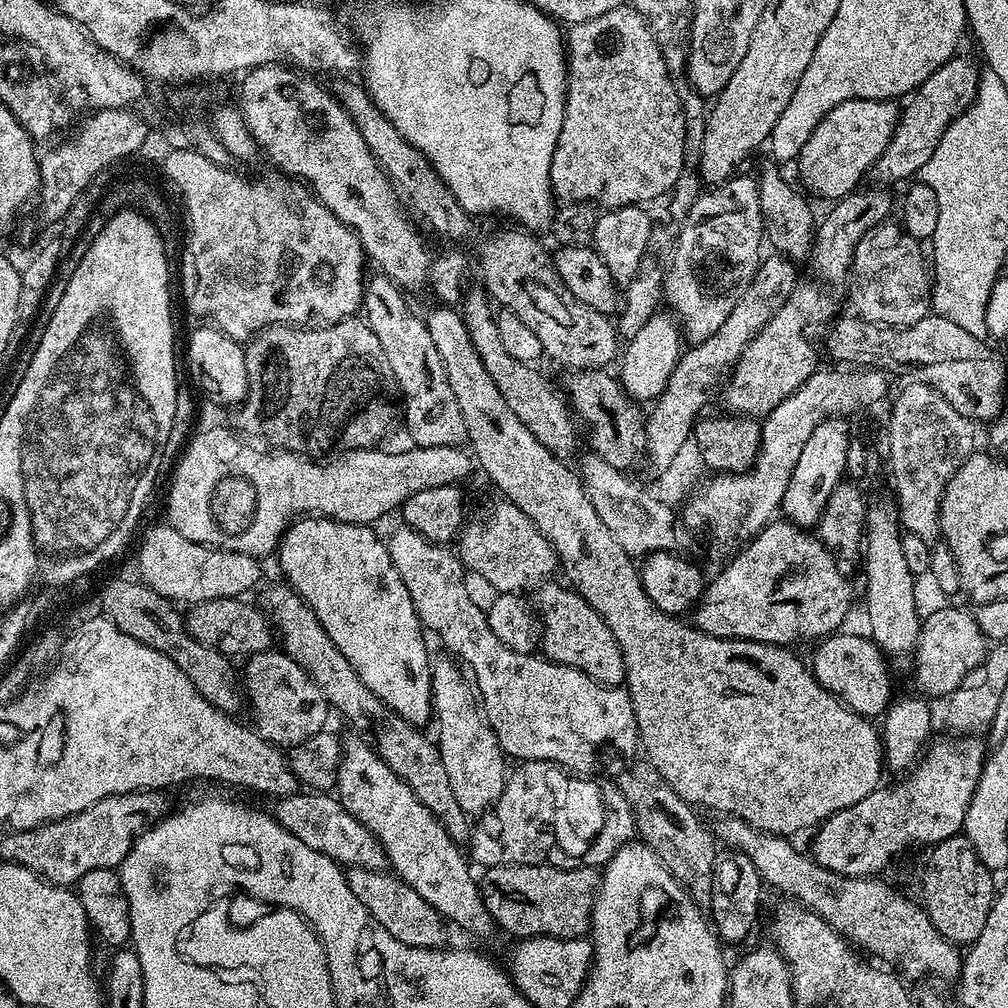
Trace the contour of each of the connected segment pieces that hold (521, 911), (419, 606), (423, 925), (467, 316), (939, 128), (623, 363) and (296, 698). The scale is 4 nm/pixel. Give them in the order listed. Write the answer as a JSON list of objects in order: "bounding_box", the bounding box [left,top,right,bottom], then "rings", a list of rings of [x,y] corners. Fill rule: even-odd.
[{"bounding_box":[480,864,599,939],"rings":[[[551,864],[496,865],[483,871],[480,878],[481,896],[493,923],[512,935],[528,939],[532,936],[579,939],[591,927],[592,906],[599,887],[599,873],[592,868],[558,868]]]},{"bounding_box":[386,526,640,774],"rings":[[[400,526],[400,529],[398,529],[392,537],[387,537],[386,543],[388,546],[388,553],[390,554],[390,562],[394,562],[394,570],[398,570],[402,582],[406,582],[406,590],[410,590],[410,598],[414,602],[421,625],[423,625],[429,633],[436,632],[437,638],[449,648],[447,651],[470,673],[470,679],[484,709],[484,716],[488,719],[488,725],[494,730],[494,734],[498,738],[500,748],[503,750],[505,757],[512,759],[513,756],[516,762],[523,762],[526,760],[548,760],[550,763],[559,764],[561,768],[571,770],[576,774],[592,774],[595,773],[592,771],[600,764],[600,752],[606,751],[607,748],[616,756],[632,756],[635,752],[638,752],[640,731],[636,725],[636,715],[634,714],[632,700],[623,687],[617,686],[614,688],[607,688],[607,686],[598,683],[594,678],[582,674],[582,670],[578,670],[574,666],[556,664],[553,660],[549,660],[540,654],[521,654],[514,650],[510,650],[502,642],[498,642],[498,636],[494,634],[494,630],[490,630],[487,611],[485,611],[483,607],[479,608],[479,606],[472,601],[471,594],[468,593],[468,584],[464,581],[466,569],[464,565],[461,564],[459,555],[457,555],[451,547],[443,544],[435,544],[434,541],[427,540],[425,536],[418,534],[415,530],[407,526]]]},{"bounding_box":[346,868,445,948],"rings":[[[348,868],[346,879],[353,901],[373,916],[398,942],[415,948],[439,948],[445,943],[445,921],[405,880],[388,870]]]},{"bounding_box":[462,290,577,458],"rings":[[[480,290],[472,293],[469,291],[462,300],[464,325],[470,342],[474,344],[474,350],[478,352],[478,358],[482,360],[482,366],[486,366],[490,378],[494,378],[498,394],[506,398],[510,410],[514,410],[514,414],[522,418],[522,422],[532,431],[534,438],[538,438],[538,442],[542,442],[542,446],[549,448],[555,456],[568,458],[576,448],[577,421],[571,407],[566,403],[565,393],[561,389],[559,392],[546,377],[539,376],[534,370],[535,367],[511,357],[506,352],[502,346],[501,335],[498,334],[497,317],[491,307],[493,308],[493,305],[489,297]]]},{"bounding_box":[874,54,981,186],"rings":[[[957,54],[938,66],[938,70],[934,70],[934,74],[926,78],[926,82],[916,87],[907,101],[909,104],[903,105],[900,122],[876,163],[874,176],[880,179],[877,181],[881,185],[892,186],[895,180],[908,182],[919,174],[922,166],[926,166],[926,161],[934,154],[942,134],[946,134],[953,118],[962,115],[972,105],[980,74],[981,69],[976,68],[974,61],[967,60],[963,54]]]},{"bounding_box":[618,311,682,402],"rings":[[[657,311],[642,330],[623,345],[622,355],[618,360],[618,379],[625,394],[637,402],[655,402],[662,390],[666,390],[666,382],[674,374],[676,363],[680,361],[680,344],[682,345],[682,329],[679,323],[667,311]]]},{"bounding_box":[246,650,330,750],"rings":[[[269,650],[247,657],[246,664],[246,700],[250,708],[252,704],[252,712],[256,715],[254,727],[265,740],[287,750],[325,731],[330,705],[322,690],[306,675],[302,666],[298,666],[298,662],[290,659],[283,650]]]}]

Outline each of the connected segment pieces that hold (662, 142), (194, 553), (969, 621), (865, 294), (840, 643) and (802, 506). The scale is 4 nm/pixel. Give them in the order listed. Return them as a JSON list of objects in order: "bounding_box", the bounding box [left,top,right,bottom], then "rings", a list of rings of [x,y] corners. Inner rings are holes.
[{"bounding_box":[550,6,684,209],"rings":[[[631,6],[615,8],[598,18],[590,18],[581,24],[573,24],[566,32],[566,63],[568,65],[568,86],[564,98],[564,117],[562,130],[558,134],[556,149],[550,162],[550,182],[555,199],[569,205],[587,204],[601,209],[630,208],[647,205],[647,200],[656,200],[659,196],[667,197],[678,180],[682,169],[684,114],[680,105],[680,93],[677,81],[669,75],[650,27]]]},{"bounding_box":[138,524,261,604],"rings":[[[169,524],[152,526],[144,534],[138,548],[138,574],[141,583],[166,599],[178,604],[199,604],[222,597],[247,595],[260,580],[261,564],[255,557],[208,548],[183,538]]]},{"bounding_box":[914,608,990,697],"rings":[[[940,608],[923,617],[920,637],[914,649],[916,684],[925,697],[951,697],[955,688],[987,658],[990,641],[982,634],[975,615],[960,608]]]},{"bounding_box":[846,222,934,328],"rings":[[[896,222],[874,226],[858,242],[852,259],[852,270],[846,281],[848,296],[855,311],[875,324],[889,324],[892,328],[908,328],[929,315],[932,306],[934,277],[930,271],[921,241],[915,240]]]},{"bounding_box":[810,631,894,717],"rings":[[[844,631],[827,635],[816,644],[816,653],[810,659],[810,671],[831,696],[838,697],[859,716],[879,717],[887,712],[888,705],[894,699],[892,680],[888,677],[889,661],[885,653],[880,651],[880,647],[867,635],[855,636],[852,632]]]},{"bounding_box":[782,418,850,530],"rings":[[[833,418],[818,422],[806,446],[802,446],[802,455],[794,466],[794,474],[790,474],[790,486],[786,486],[782,512],[792,523],[805,530],[819,525],[820,515],[824,512],[830,494],[845,479],[846,446],[850,439],[847,419]]]}]

